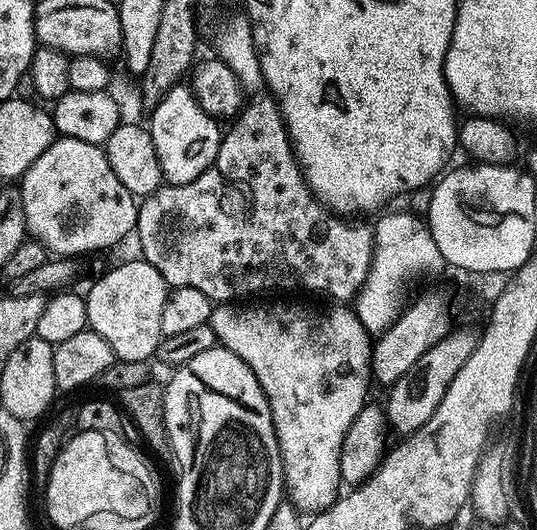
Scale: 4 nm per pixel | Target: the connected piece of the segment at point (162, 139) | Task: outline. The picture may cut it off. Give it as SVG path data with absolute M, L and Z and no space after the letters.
M176 83L155 109L150 112L150 131L154 138L154 150L158 150L158 162L168 184L194 182L198 174L216 163L222 128L217 121L202 110L196 95L187 83Z

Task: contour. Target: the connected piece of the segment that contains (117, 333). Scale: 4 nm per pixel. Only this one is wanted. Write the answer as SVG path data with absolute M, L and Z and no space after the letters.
M143 258L128 260L109 270L86 292L88 328L102 334L110 342L110 350L117 360L151 361L157 355L162 339L162 306L170 285Z

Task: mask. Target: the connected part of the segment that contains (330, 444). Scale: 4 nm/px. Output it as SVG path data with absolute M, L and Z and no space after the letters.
M256 302L217 303L212 310L212 329L223 347L250 366L254 378L258 378L258 386L262 386L266 394L280 443L280 457L284 459L284 482L290 500L301 513L325 512L337 500L342 488L340 447L354 418L366 407L364 394L365 379L370 376L370 334L348 306L332 306L329 312L320 313L299 308L296 304L252 303Z

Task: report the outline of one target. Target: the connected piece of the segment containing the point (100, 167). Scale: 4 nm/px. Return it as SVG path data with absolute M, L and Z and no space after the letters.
M67 138L53 139L52 145L24 171L18 184L18 199L26 214L26 226L35 239L48 247L49 253L60 258L73 258L83 252L96 252L108 248L119 240L133 235L136 227L138 200L118 182L103 147L90 142L78 142Z

